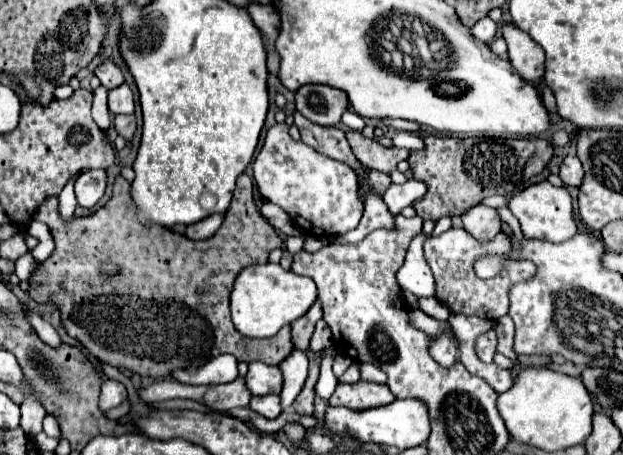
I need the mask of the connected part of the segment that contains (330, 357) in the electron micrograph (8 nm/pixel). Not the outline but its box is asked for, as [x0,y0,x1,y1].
[316,347,338,399]

